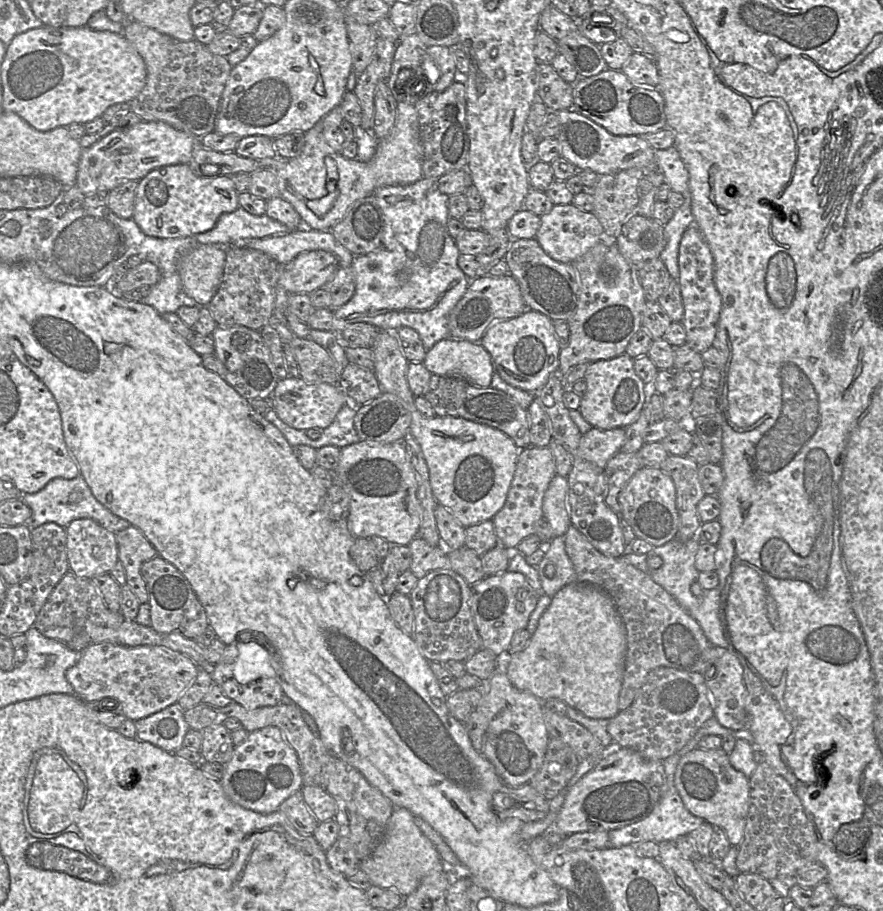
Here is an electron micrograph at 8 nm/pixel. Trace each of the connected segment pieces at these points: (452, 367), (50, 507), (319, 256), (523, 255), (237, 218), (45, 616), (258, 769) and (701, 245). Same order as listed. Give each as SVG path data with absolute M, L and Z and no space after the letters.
M442 339L427 350L423 364L431 374L460 376L479 387L491 386L494 365L480 342Z
M80 475L73 479L52 479L40 491L22 494L20 499L27 504L32 511L31 517L27 522L27 525L31 529L47 522L54 522L59 526L67 527L72 521L81 518L93 519L103 528L113 533L117 533L130 526L128 521L114 515L96 500L88 484Z
M303 252L282 266L278 283L290 294L310 294L330 281L339 267L337 257L330 252Z
M536 238L512 239L504 257L511 274L520 287L526 307L540 312L552 321L568 322L577 309L578 275L572 263L552 259Z
M239 206L235 211L221 215L211 230L193 237L200 245L225 246L235 241L283 235L288 232L291 231L286 225L270 218L267 214L256 216Z
M68 571L54 587L37 615L34 626L45 636L63 644L68 643L75 635L86 633L91 643L109 642L125 647L142 645L161 646L180 652L195 662L199 668L213 670L207 661L204 647L195 640L177 633L158 633L150 626L142 626L136 621L128 620L120 612L110 610L99 591L89 578L81 578Z
M275 726L249 732L248 737L234 747L231 759L222 765L224 774L219 782L228 798L260 814L279 810L285 799L303 787L297 753Z
M692 224L683 234L679 245L679 279L684 304L684 325L687 342L693 350L703 353L713 345L722 309L722 297L714 281L714 258L701 229Z

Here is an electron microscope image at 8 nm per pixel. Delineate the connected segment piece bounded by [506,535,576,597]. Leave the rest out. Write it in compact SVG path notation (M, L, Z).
M563 536L554 537L545 546L545 555L537 567L527 563L526 556L520 552L512 552L506 571L524 574L541 596L553 597L560 589L576 581L576 573L566 550Z

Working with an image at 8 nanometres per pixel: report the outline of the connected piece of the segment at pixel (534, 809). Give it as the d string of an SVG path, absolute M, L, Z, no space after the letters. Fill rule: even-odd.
M529 784L518 787L504 785L493 796L493 810L501 817L516 817L526 822L543 819L549 812L549 800Z

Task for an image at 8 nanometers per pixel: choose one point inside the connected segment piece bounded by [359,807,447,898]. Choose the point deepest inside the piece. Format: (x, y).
(404, 856)

